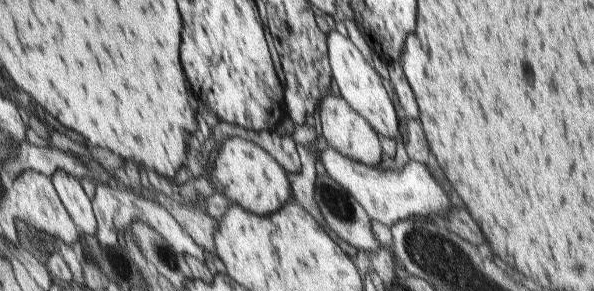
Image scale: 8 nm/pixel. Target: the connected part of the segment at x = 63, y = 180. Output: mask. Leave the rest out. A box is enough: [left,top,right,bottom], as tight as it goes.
[53,170,98,235]

